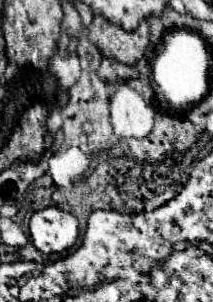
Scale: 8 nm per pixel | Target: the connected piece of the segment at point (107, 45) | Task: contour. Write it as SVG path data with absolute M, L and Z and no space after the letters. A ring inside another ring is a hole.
M95 16L89 26L89 40L101 50L103 56L129 66L141 60L145 50L151 46L147 20L143 20L137 30L125 32L103 16Z

